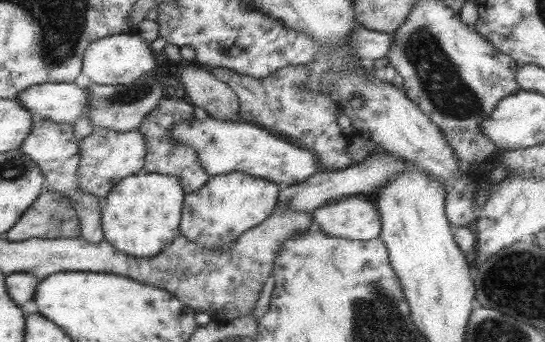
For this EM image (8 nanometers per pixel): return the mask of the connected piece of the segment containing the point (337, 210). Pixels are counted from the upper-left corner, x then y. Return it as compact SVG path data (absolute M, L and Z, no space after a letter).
M348 195L334 203L326 203L310 215L314 228L334 238L364 242L381 233L377 206L364 195Z

